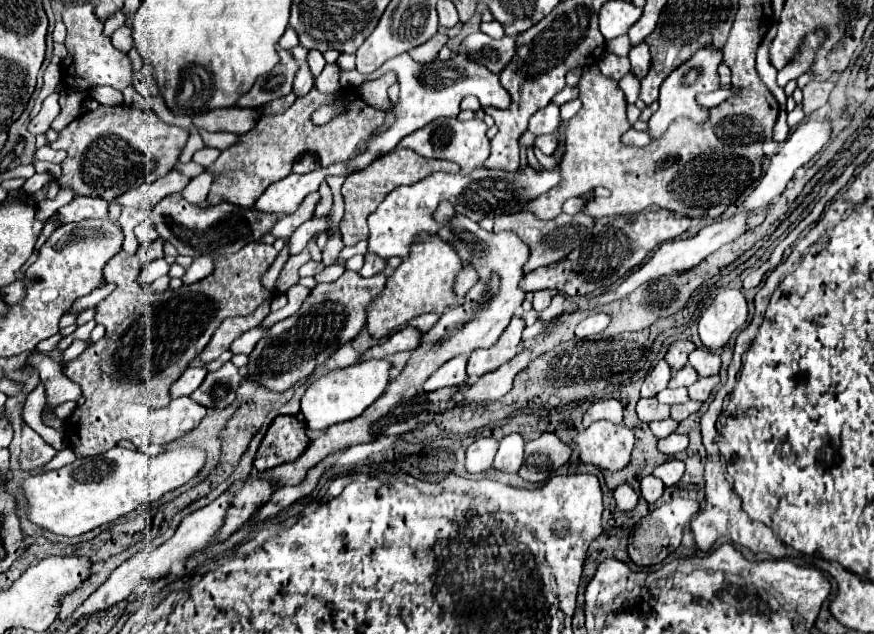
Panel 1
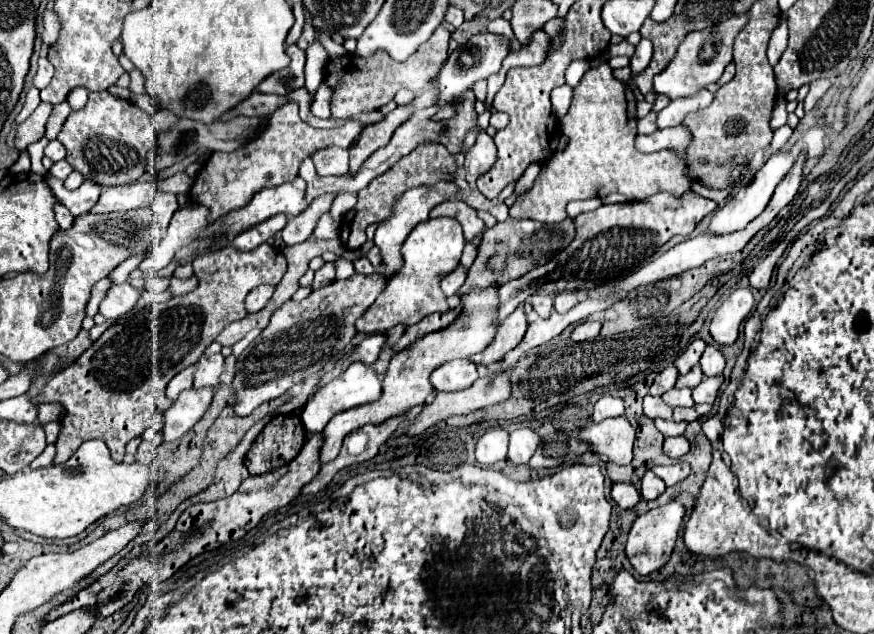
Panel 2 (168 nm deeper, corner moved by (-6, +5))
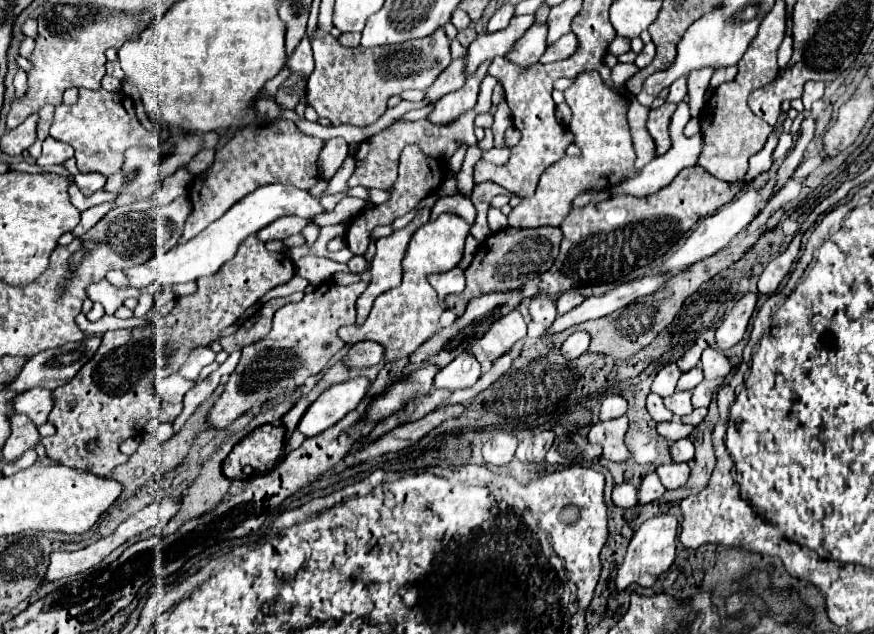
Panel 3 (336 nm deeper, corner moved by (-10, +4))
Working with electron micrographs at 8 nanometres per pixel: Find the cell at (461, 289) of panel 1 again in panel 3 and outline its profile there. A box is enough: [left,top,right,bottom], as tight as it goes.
[429,267,465,299]

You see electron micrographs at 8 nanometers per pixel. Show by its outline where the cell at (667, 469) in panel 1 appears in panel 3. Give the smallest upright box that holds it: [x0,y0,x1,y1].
[657,463,689,489]

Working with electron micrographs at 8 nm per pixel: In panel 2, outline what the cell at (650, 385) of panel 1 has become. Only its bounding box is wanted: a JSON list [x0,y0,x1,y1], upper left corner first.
[651,364,677,396]

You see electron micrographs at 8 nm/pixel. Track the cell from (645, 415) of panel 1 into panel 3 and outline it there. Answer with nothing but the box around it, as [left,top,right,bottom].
[647,393,673,423]

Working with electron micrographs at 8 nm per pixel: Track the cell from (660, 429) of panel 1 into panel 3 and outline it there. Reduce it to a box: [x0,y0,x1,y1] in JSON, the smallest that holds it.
[657,417,693,443]

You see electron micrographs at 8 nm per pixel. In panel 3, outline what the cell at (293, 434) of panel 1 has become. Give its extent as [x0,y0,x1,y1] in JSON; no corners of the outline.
[223,423,287,479]

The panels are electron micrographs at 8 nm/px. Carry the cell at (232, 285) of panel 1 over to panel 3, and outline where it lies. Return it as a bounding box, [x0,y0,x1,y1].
[41,235,295,477]

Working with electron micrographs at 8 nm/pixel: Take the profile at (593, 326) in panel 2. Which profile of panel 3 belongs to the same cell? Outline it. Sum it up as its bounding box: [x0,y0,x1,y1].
[561,331,591,359]

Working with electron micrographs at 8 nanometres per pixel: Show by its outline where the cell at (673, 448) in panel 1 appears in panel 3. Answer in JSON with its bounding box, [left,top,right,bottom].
[671,439,693,463]

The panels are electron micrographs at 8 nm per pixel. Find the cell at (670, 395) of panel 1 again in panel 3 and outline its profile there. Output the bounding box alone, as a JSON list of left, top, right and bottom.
[665,391,693,417]

